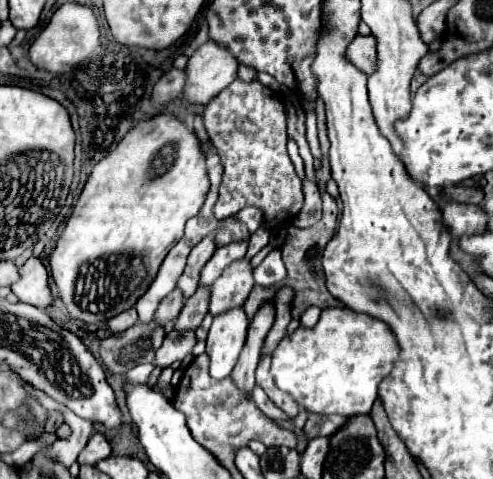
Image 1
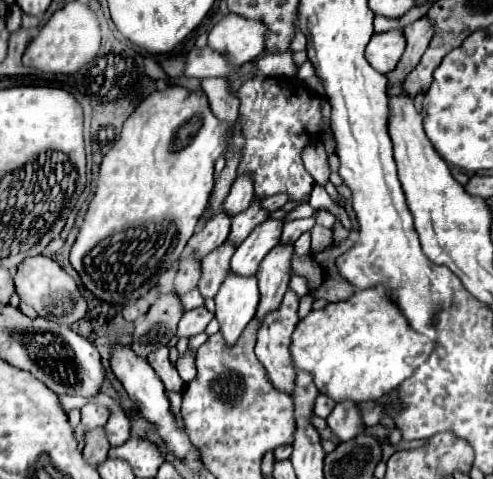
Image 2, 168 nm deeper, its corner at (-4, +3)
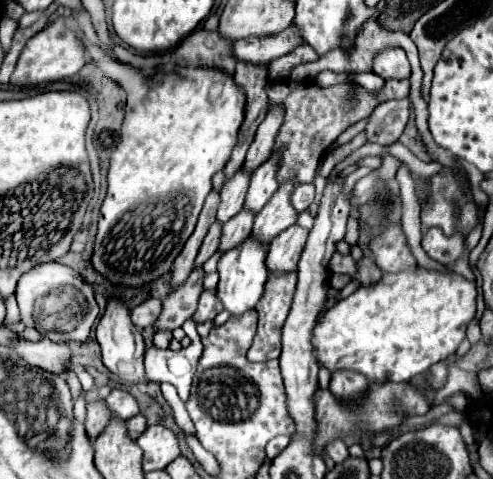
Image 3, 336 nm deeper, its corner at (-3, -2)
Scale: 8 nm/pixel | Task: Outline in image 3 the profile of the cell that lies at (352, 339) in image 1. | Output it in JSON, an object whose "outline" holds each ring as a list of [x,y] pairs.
{"outline":[[[428,269],[382,275],[378,283],[356,289],[350,297],[338,301],[318,317],[312,331],[314,357],[318,365],[326,367],[330,373],[356,371],[370,383],[406,383],[458,349],[460,341],[466,337],[466,325],[474,317],[474,311],[476,283],[466,281],[462,275]]]}

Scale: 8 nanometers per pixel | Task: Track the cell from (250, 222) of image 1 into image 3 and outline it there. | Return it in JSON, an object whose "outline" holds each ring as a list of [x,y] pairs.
{"outline":[[[308,183],[306,187],[296,187],[296,189],[294,189],[294,193],[292,193],[292,197],[290,197],[290,203],[292,203],[292,207],[294,207],[298,213],[302,213],[302,211],[308,209],[308,205],[312,203],[312,199],[314,199],[314,185]]]}

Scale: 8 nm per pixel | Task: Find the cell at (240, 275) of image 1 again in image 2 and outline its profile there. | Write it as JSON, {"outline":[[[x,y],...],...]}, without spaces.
{"outline":[[[267,218],[263,224],[259,224],[239,244],[239,248],[231,260],[231,272],[241,274],[241,276],[255,274],[263,256],[267,256],[267,252],[279,244],[281,230],[283,230],[283,220]]]}

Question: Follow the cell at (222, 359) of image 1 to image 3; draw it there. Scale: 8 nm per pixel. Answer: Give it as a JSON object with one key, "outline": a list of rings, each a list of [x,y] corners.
{"outline":[[[252,237],[246,239],[246,243],[242,243],[242,247],[238,247],[238,251],[230,251],[230,255],[224,255],[218,261],[218,273],[220,273],[220,281],[218,281],[218,299],[224,305],[224,309],[230,313],[230,317],[242,317],[246,311],[252,311],[256,307],[256,303],[262,299],[264,295],[264,287],[268,281],[268,271],[266,271],[266,247],[258,241],[254,241]]]}

